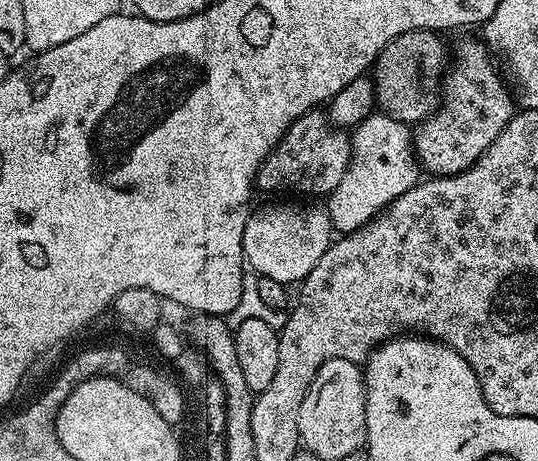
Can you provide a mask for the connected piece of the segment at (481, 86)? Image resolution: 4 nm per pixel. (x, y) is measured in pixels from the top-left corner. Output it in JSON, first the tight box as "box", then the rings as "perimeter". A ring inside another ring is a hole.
{"box":[413,39,516,176],"perimeter":[[[482,39],[459,40],[455,48],[453,44],[453,59],[445,72],[445,91],[439,106],[433,115],[419,121],[413,132],[414,158],[424,173],[455,176],[473,167],[515,117],[516,97],[508,81],[499,77],[500,69],[497,64],[495,69],[494,63],[493,53]]]}

